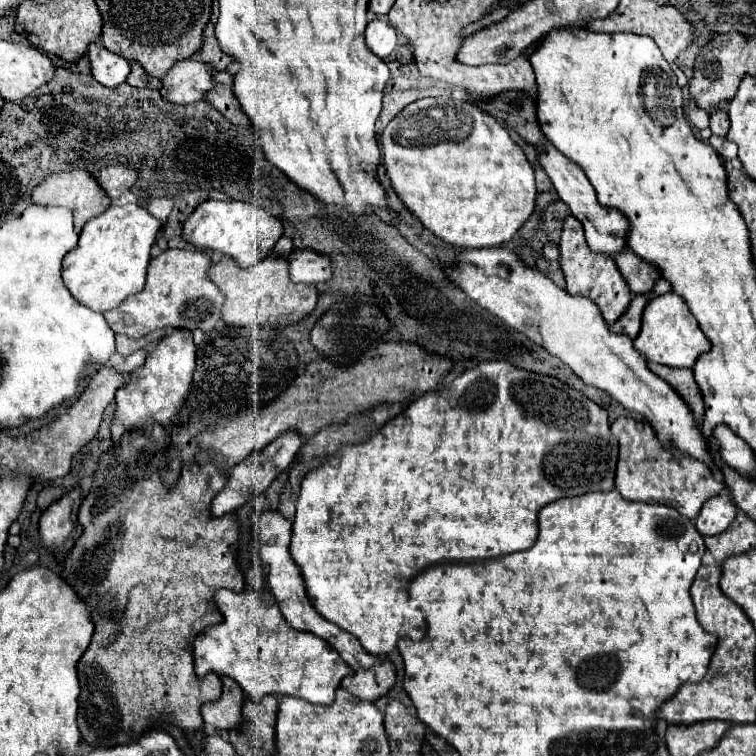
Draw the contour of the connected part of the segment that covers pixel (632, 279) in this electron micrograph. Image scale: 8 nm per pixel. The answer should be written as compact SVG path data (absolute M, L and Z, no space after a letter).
M623 250L621 254L615 254L613 258L633 294L649 294L655 282L661 278L655 266L643 262L631 250Z

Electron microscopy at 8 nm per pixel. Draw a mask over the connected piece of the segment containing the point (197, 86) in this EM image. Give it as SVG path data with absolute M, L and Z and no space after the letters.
M199 60L177 62L169 74L163 78L161 96L173 104L193 104L207 98L207 92L213 90L215 70L209 64Z

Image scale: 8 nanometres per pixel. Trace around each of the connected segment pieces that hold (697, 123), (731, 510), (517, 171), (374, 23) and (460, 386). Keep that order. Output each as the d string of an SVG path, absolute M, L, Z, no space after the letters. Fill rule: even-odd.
M687 100L685 106L687 106L687 118L691 118L691 124L695 128L707 128L709 126L709 114L705 110L697 108L697 104L693 100Z
M719 494L717 498L711 498L701 508L695 526L703 536L715 536L721 534L737 516L737 506L727 494Z
M449 96L423 98L409 104L381 134L385 172L403 204L439 240L455 248L493 248L509 242L535 210L535 174L523 150L511 140L507 128L493 116L465 100Z
M373 18L365 30L365 44L375 56L385 60L397 46L397 30L389 22Z
M487 360L479 366L467 370L463 376L455 378L455 382L443 386L441 390L425 392L417 400L413 400L401 414L391 418L373 438L361 444L349 444L335 452L333 460L323 462L321 466L309 470L301 482L301 492L295 504L295 520L293 520L293 538L291 538L291 556L295 564L301 568L309 598L317 612L339 626L341 630L357 636L361 646L375 656L389 654L399 638L417 634L421 624L425 624L423 614L415 608L409 608L407 586L411 578L439 562L449 560L487 560L497 558L521 550L529 550L537 540L537 512L559 498L579 496L595 490L613 490L615 488L615 466L617 466L619 444L617 438L611 438L609 416L597 406L593 400L571 388L569 384L553 378L535 374L523 368L517 368L505 360ZM455 396L459 404L455 408L449 406L449 398Z

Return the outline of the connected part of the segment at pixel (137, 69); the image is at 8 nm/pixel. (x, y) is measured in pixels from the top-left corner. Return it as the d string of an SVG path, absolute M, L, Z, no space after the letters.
M131 62L131 74L129 74L129 78L127 78L127 84L137 86L137 88L157 88L157 90L161 88L161 80L149 76L149 74L141 68L141 64L137 64L137 62Z

